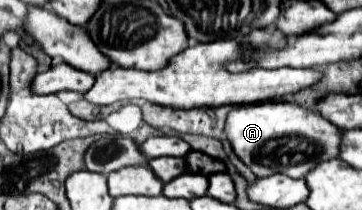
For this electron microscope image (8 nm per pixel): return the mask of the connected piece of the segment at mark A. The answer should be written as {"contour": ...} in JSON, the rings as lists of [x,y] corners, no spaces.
{"contour":[[[263,101],[253,105],[237,105],[225,125],[225,137],[231,141],[239,159],[251,167],[257,177],[275,173],[301,179],[309,169],[321,161],[337,159],[337,145],[341,145],[341,131],[325,121],[321,113],[313,113],[293,101]]]}

